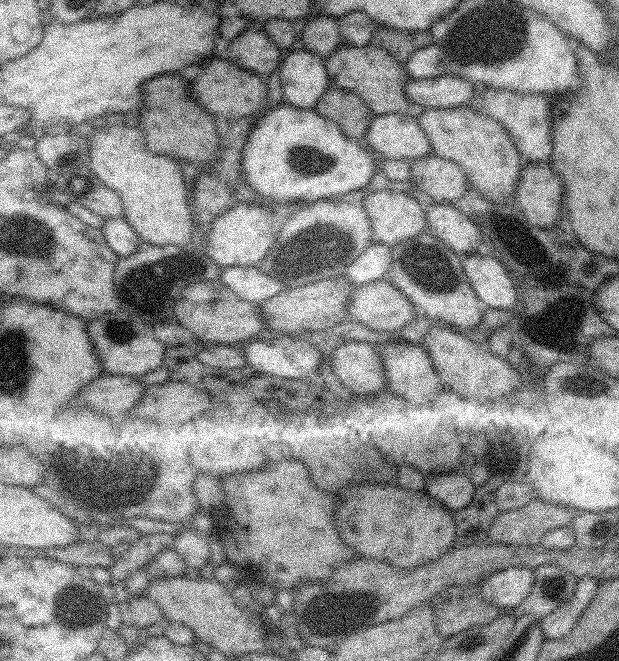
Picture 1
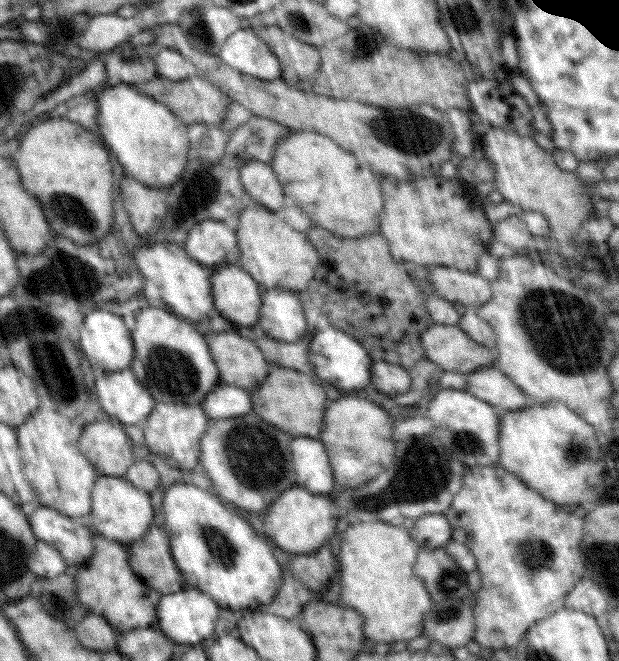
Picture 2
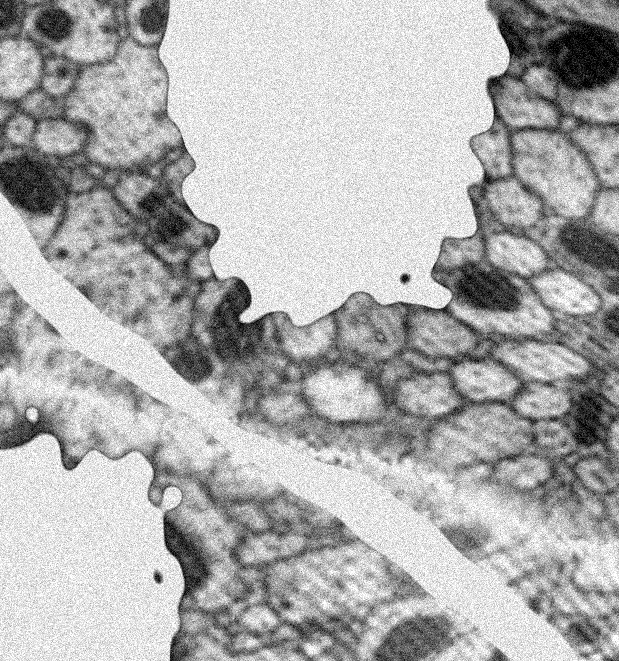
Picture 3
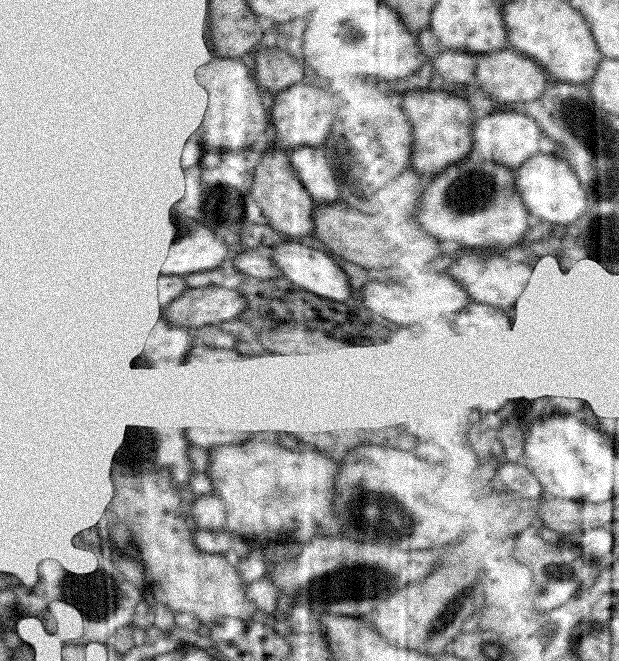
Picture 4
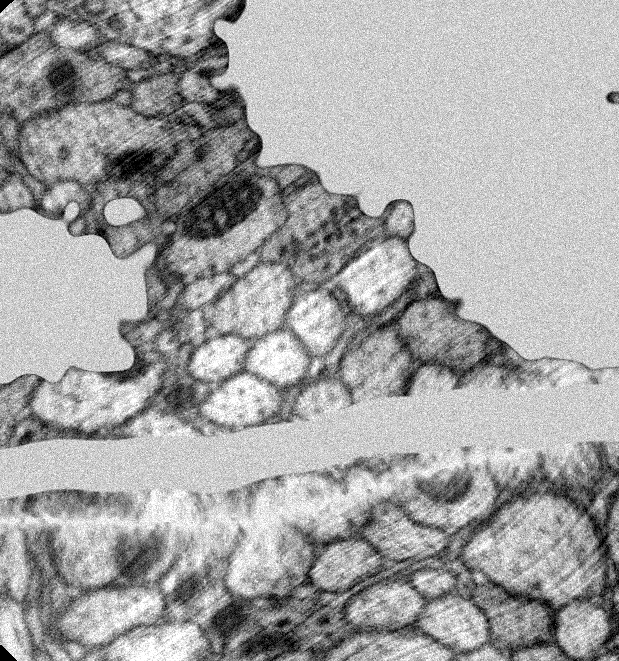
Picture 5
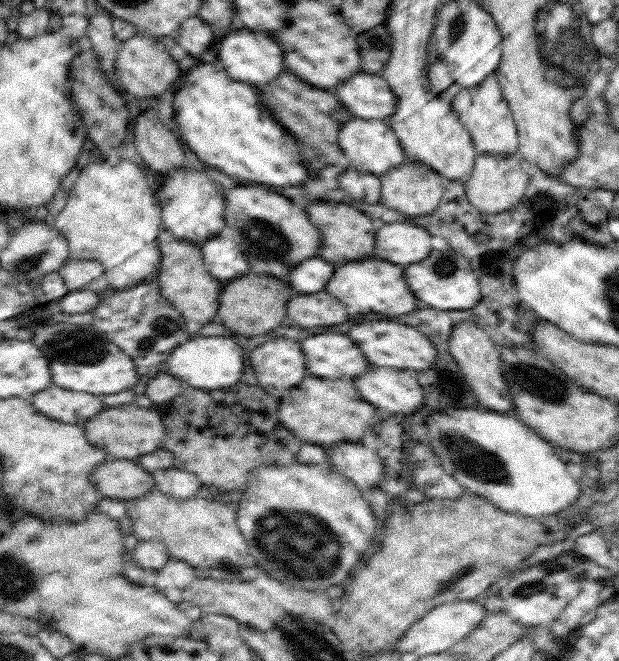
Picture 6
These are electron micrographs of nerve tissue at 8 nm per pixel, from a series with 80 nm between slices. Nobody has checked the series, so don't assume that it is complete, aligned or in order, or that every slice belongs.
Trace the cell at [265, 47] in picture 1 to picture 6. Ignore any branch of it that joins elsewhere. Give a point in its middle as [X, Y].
[194, 36]

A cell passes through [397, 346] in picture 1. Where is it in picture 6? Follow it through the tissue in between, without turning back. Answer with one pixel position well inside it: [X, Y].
[331, 355]

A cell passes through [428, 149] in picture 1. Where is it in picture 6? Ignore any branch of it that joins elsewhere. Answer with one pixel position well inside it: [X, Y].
[373, 148]

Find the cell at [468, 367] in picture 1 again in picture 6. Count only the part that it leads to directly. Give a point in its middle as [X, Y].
[394, 345]

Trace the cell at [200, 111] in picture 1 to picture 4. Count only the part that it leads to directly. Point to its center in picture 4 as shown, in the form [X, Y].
[236, 30]

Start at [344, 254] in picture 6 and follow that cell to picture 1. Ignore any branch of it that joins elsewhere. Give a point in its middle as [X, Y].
[395, 216]

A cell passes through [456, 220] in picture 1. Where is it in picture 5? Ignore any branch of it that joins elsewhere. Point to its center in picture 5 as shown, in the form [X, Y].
[343, 562]

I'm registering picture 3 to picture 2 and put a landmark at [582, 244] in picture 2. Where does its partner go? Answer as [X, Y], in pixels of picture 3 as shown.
[186, 651]

